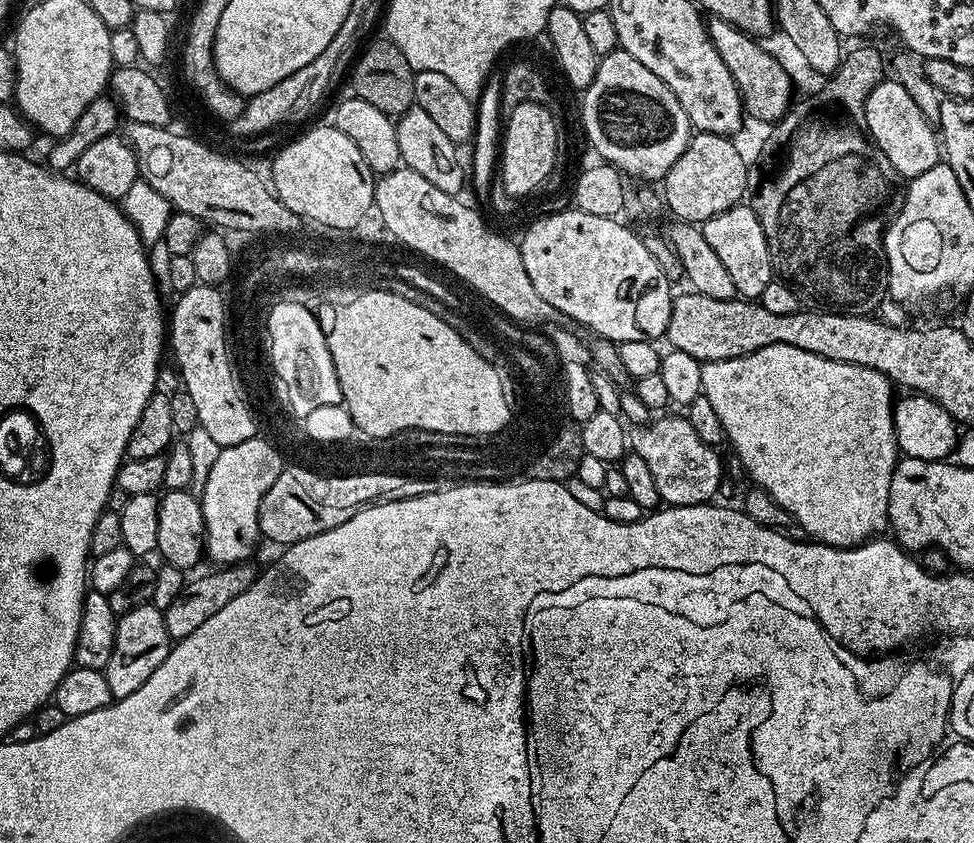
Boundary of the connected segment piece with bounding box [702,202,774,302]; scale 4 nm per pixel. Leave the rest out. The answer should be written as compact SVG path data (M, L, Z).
M741 202L735 208L704 221L702 231L706 242L710 242L711 248L714 249L714 254L718 254L722 266L726 266L726 271L730 273L737 297L759 301L762 290L766 290L766 286L770 286L774 278L774 269L762 222L758 222L752 207Z

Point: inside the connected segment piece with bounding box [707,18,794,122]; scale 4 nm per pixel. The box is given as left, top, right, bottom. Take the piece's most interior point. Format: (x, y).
(765, 88)

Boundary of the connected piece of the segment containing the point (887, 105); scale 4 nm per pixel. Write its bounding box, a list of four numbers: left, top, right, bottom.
[862,78,942,178]

